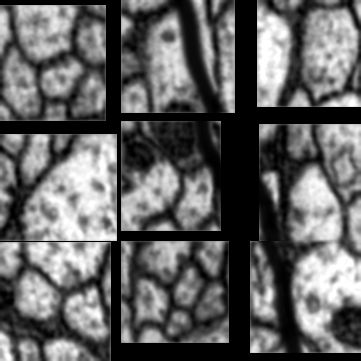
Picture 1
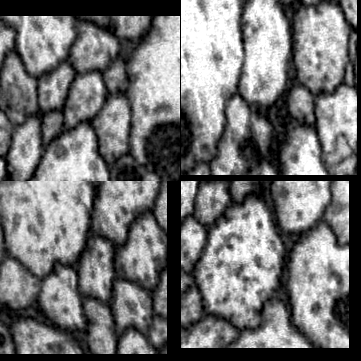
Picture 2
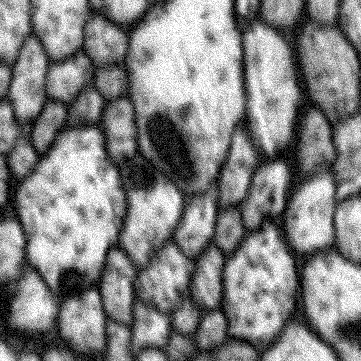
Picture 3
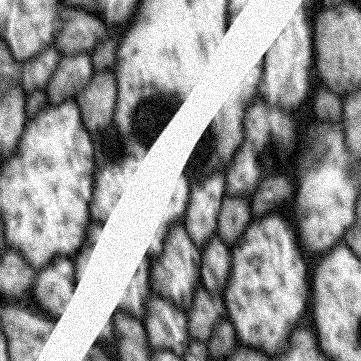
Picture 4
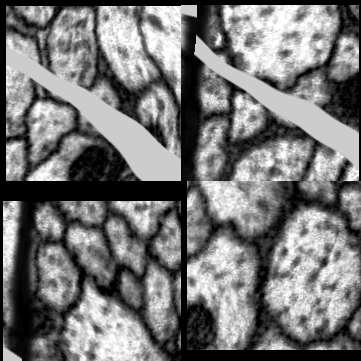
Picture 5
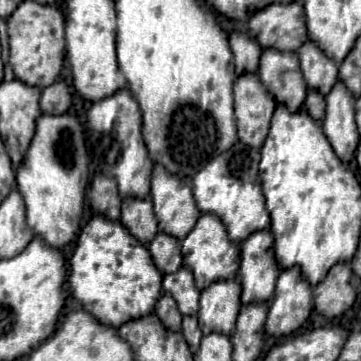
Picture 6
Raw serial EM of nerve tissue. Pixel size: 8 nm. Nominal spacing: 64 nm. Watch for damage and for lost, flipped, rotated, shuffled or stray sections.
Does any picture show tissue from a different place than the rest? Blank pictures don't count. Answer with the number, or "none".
none

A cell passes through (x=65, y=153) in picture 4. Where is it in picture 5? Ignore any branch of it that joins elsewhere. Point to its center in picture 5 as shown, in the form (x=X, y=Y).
(x=282, y=17)

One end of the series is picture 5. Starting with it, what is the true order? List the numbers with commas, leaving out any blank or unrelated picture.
5, 6, 4, 2, 1, 3

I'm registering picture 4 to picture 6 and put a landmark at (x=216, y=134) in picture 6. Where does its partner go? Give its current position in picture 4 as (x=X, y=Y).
(x=135, y=115)

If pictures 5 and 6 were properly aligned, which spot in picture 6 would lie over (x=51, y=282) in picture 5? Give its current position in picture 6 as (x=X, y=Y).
(x=248, y=116)

